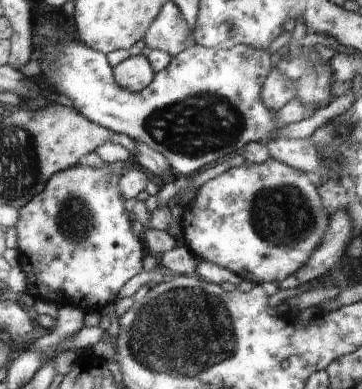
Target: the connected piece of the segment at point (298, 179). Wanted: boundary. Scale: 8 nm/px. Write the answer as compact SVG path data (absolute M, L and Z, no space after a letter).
M270 158L262 164L245 161L199 188L178 220L184 244L200 259L231 270L242 281L248 280L254 285L280 283L300 270L323 243L329 229L331 214L323 205L315 180L276 159Z

